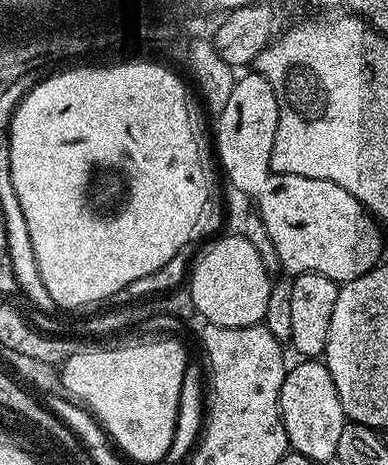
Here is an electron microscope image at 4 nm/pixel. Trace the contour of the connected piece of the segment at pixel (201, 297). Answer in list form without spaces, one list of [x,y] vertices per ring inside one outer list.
[[[232,235],[216,236],[207,244],[202,246],[203,254],[196,261],[194,258],[189,269],[189,290],[196,314],[203,316],[204,322],[221,327],[260,324],[268,306],[273,277],[261,263],[256,248],[247,239]]]

